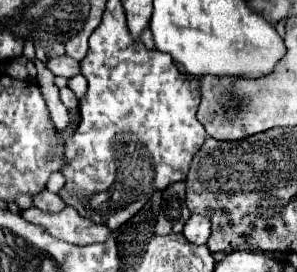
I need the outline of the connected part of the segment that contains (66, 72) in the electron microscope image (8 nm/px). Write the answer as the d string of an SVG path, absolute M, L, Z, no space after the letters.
M60 55L60 57L52 57L46 61L46 67L54 73L54 75L60 75L60 77L74 77L80 73L80 63L68 55Z

